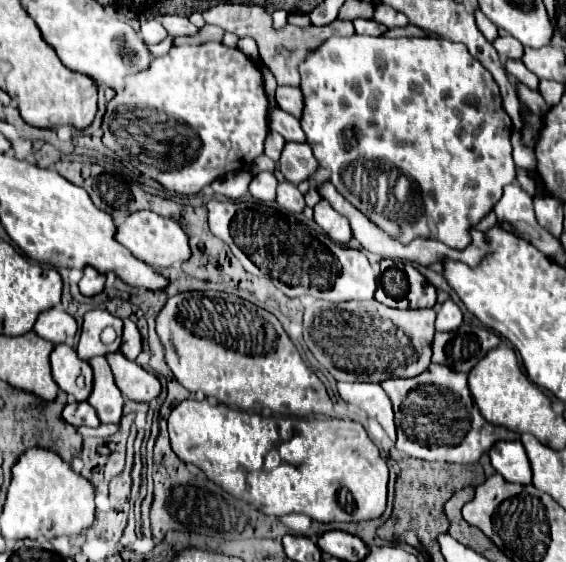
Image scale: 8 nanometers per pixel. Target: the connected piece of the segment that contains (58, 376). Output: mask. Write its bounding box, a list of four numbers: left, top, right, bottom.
[50,344,92,402]

